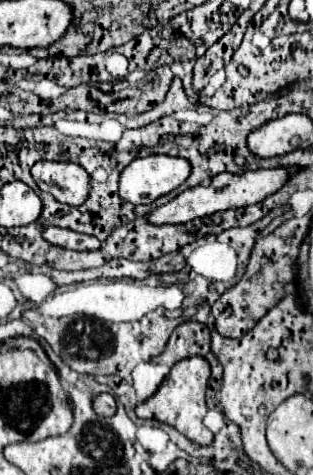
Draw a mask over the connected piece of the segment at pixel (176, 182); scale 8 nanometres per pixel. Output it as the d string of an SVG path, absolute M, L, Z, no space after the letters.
M154 154L146 158L136 158L120 174L120 198L132 204L152 204L156 198L178 188L190 174L190 164L184 158L172 158L164 154Z

